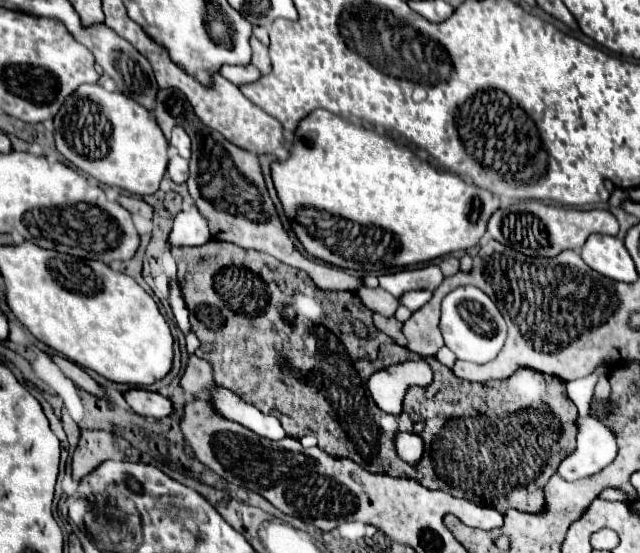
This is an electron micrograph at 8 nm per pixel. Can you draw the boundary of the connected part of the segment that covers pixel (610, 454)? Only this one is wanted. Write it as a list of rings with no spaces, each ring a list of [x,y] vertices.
[[[578,418],[578,448],[560,466],[558,474],[566,480],[586,478],[606,468],[616,458],[616,438],[614,434],[596,418]]]

